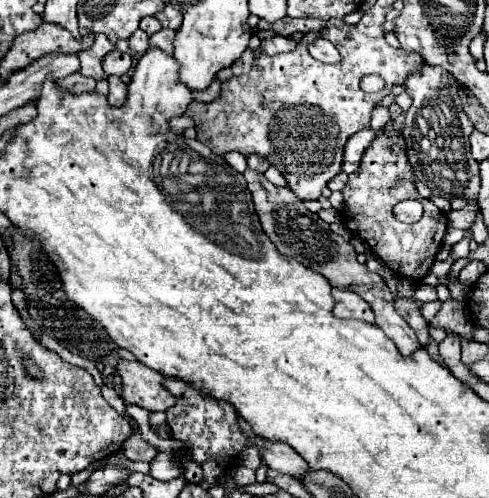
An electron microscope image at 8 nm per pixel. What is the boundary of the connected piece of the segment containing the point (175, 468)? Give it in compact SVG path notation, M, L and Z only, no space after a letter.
M157 453L149 465L151 465L149 475L159 481L169 481L169 479L175 479L183 473L183 469L173 453Z

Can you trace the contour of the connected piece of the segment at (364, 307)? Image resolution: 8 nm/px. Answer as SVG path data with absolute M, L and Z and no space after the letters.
M333 289L335 297L335 317L339 319L359 319L365 323L373 323L373 311L357 293L345 291L345 289Z

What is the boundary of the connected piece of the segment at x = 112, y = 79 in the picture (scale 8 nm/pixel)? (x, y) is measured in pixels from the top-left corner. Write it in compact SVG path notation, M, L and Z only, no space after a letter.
M109 75L107 77L107 83L109 83L109 95L107 95L107 101L113 105L113 107L121 107L127 99L127 85L115 77L115 75Z

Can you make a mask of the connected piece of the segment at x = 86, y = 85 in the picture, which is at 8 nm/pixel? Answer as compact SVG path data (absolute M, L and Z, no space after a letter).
M73 73L67 79L61 79L59 81L59 87L65 87L65 91L71 91L75 95L89 93L89 91L95 91L95 79L83 77L81 73Z

